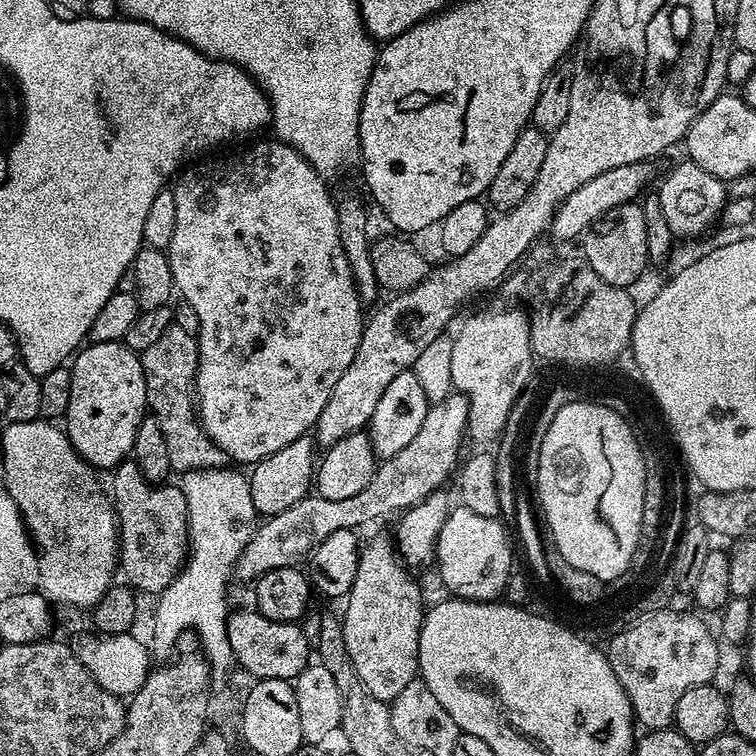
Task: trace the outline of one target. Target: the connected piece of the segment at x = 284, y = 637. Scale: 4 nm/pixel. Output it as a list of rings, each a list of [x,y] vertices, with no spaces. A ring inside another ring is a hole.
[[[255,610],[233,611],[228,617],[228,632],[235,663],[241,664],[256,680],[295,681],[296,676],[308,666],[312,656],[309,635],[307,638],[300,627],[299,623],[274,622]]]

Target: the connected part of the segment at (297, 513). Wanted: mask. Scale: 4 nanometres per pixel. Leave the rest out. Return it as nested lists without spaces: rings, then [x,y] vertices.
[[[453,391],[446,399],[435,401],[429,407],[426,422],[422,422],[422,427],[418,429],[418,435],[394,458],[377,463],[374,478],[370,478],[366,490],[350,498],[337,500],[309,494],[294,502],[290,510],[282,510],[282,514],[267,517],[246,542],[237,560],[235,579],[255,582],[270,570],[303,565],[303,560],[305,563],[312,551],[322,546],[322,542],[326,542],[334,530],[360,530],[363,524],[372,524],[383,516],[395,517],[407,512],[432,492],[439,491],[451,476],[453,479],[462,460],[460,447],[466,444],[467,431],[467,396]]]

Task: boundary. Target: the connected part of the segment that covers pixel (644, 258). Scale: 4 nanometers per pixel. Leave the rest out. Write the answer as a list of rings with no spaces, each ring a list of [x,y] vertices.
[[[633,202],[622,206],[614,206],[614,210],[607,212],[598,223],[593,224],[584,233],[582,243],[584,243],[583,258],[593,268],[594,273],[606,282],[610,282],[610,286],[631,289],[632,283],[643,274],[644,267],[649,267],[648,247],[646,246],[646,218],[644,217],[644,209],[639,203]]]

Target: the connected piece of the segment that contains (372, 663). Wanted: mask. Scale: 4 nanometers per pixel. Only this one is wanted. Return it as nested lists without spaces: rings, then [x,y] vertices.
[[[376,536],[360,550],[358,574],[354,574],[354,586],[348,591],[342,623],[346,650],[350,650],[350,662],[358,670],[362,686],[374,698],[391,702],[410,681],[418,676],[418,638],[426,611],[426,603],[420,597],[420,588],[391,539]]]

